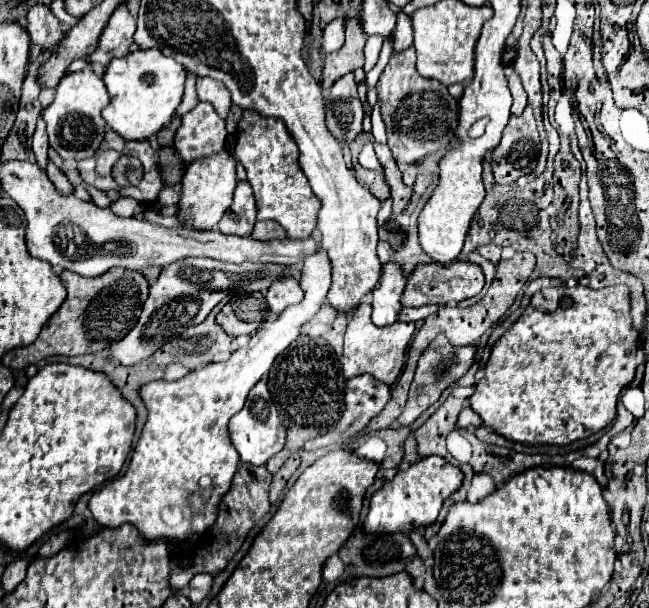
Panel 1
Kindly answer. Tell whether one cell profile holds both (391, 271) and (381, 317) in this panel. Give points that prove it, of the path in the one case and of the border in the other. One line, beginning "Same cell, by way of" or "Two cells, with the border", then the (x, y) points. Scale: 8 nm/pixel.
Same cell, by way of (386, 293)

